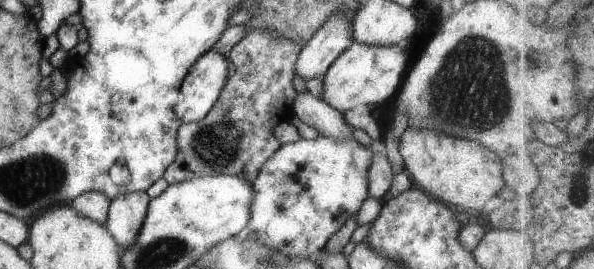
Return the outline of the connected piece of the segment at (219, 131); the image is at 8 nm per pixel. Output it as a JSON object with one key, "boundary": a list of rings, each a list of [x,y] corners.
{"boundary":[[[255,28],[229,50],[226,56],[233,70],[228,70],[229,76],[225,78],[217,100],[201,120],[181,124],[177,130],[177,154],[162,176],[167,185],[213,174],[237,176],[247,182],[252,182],[257,177],[263,162],[280,147],[271,132],[273,125],[294,116],[292,100],[297,92],[293,89],[291,79],[294,75],[294,64],[301,49],[301,43],[285,37],[276,37],[269,29]]]}

